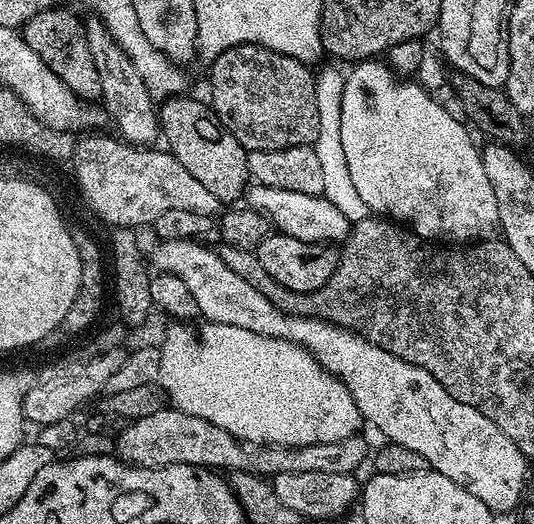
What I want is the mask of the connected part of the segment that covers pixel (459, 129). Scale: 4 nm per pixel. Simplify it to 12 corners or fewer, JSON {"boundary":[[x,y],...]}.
{"boundary":[[380,59],[347,70],[347,184],[419,237],[493,240],[469,126]]}

